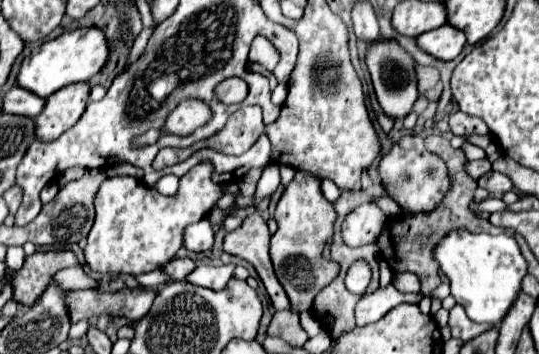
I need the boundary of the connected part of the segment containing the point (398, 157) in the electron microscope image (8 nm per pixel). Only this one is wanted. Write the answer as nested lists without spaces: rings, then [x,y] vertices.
[[[417,135],[401,137],[395,147],[381,159],[379,177],[387,185],[387,193],[407,211],[431,211],[443,199],[449,179],[443,175],[443,161],[429,153],[423,145],[423,139]]]

